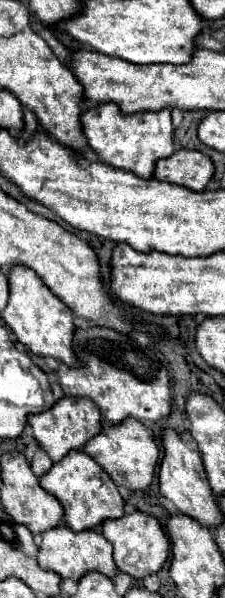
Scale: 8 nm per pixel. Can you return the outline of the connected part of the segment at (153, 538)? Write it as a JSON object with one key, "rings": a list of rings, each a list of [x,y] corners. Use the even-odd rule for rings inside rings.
{"rings":[[[134,510],[132,514],[124,514],[118,520],[106,520],[106,524],[102,524],[102,534],[114,546],[114,562],[118,570],[130,574],[132,578],[144,578],[148,574],[158,572],[168,558],[170,542],[162,526],[154,516],[144,514],[140,510]]]}

